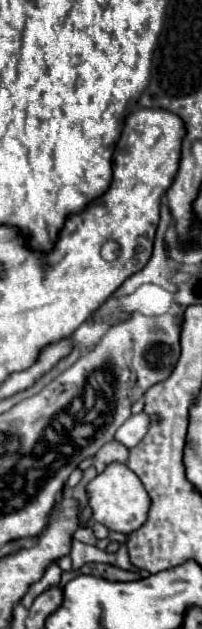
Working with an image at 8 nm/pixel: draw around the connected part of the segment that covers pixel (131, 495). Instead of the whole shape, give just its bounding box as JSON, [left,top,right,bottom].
[87,462,149,534]

